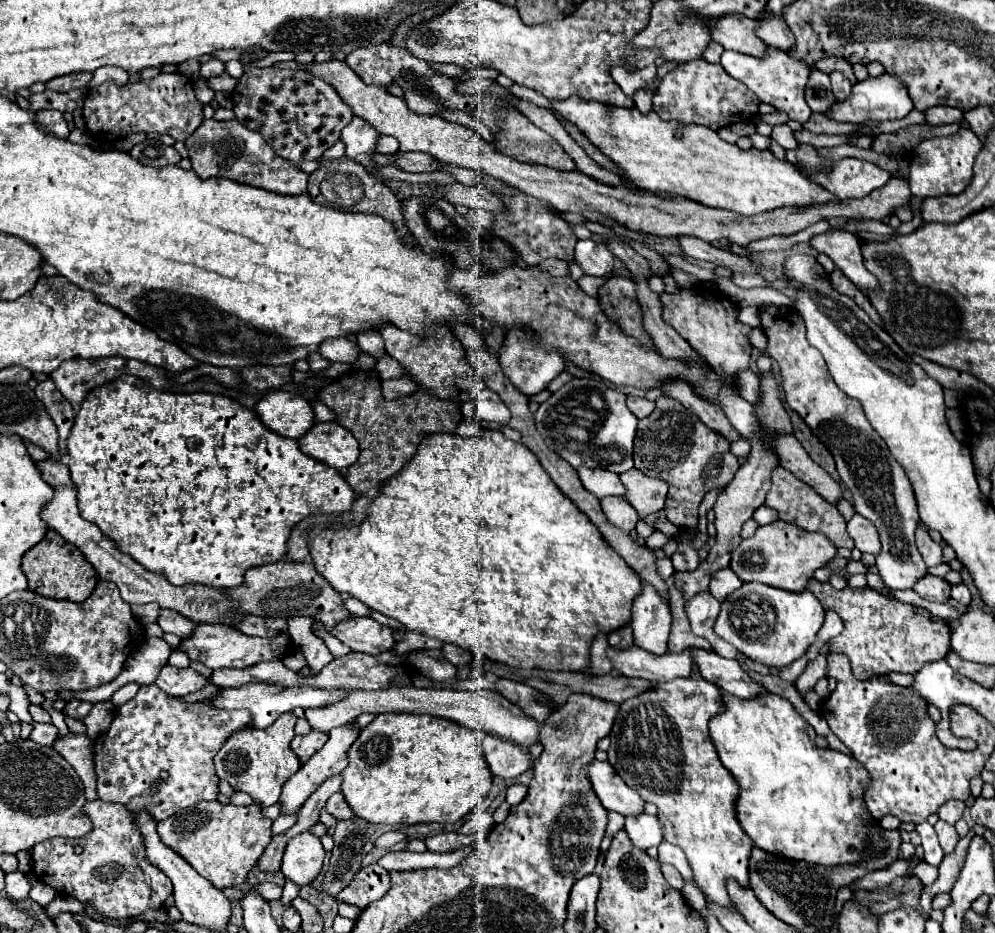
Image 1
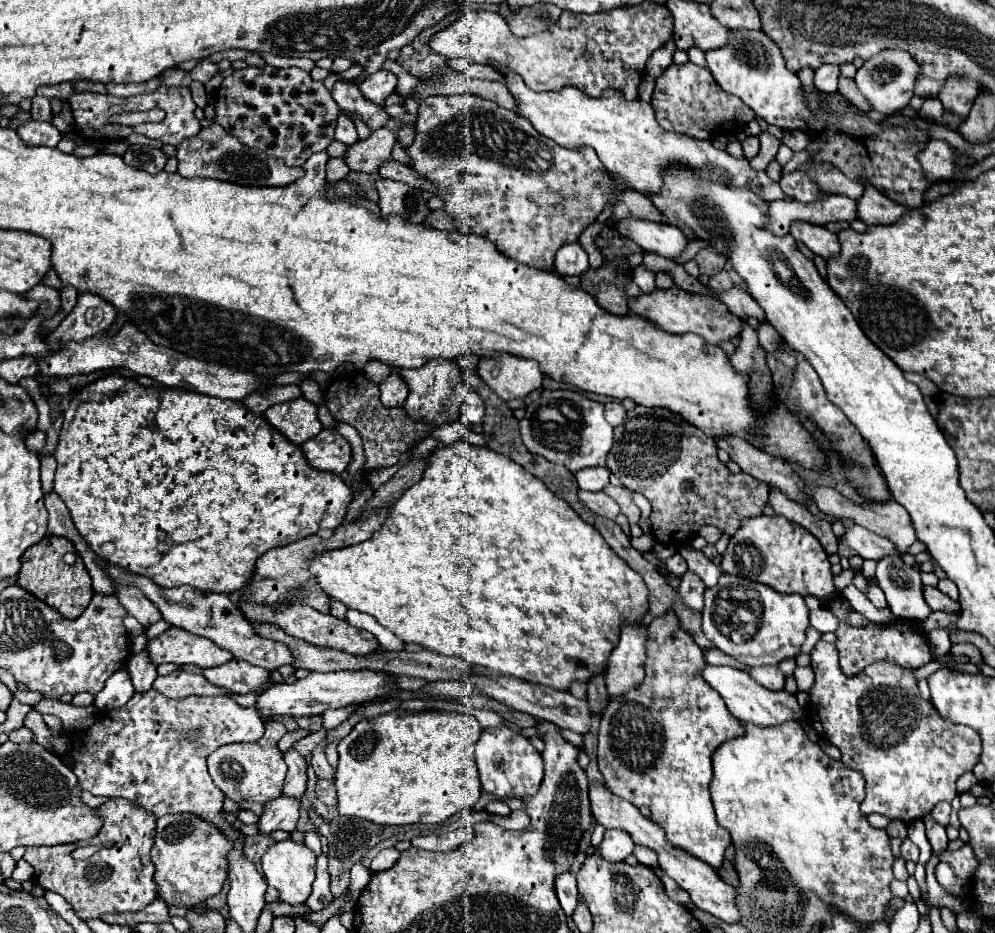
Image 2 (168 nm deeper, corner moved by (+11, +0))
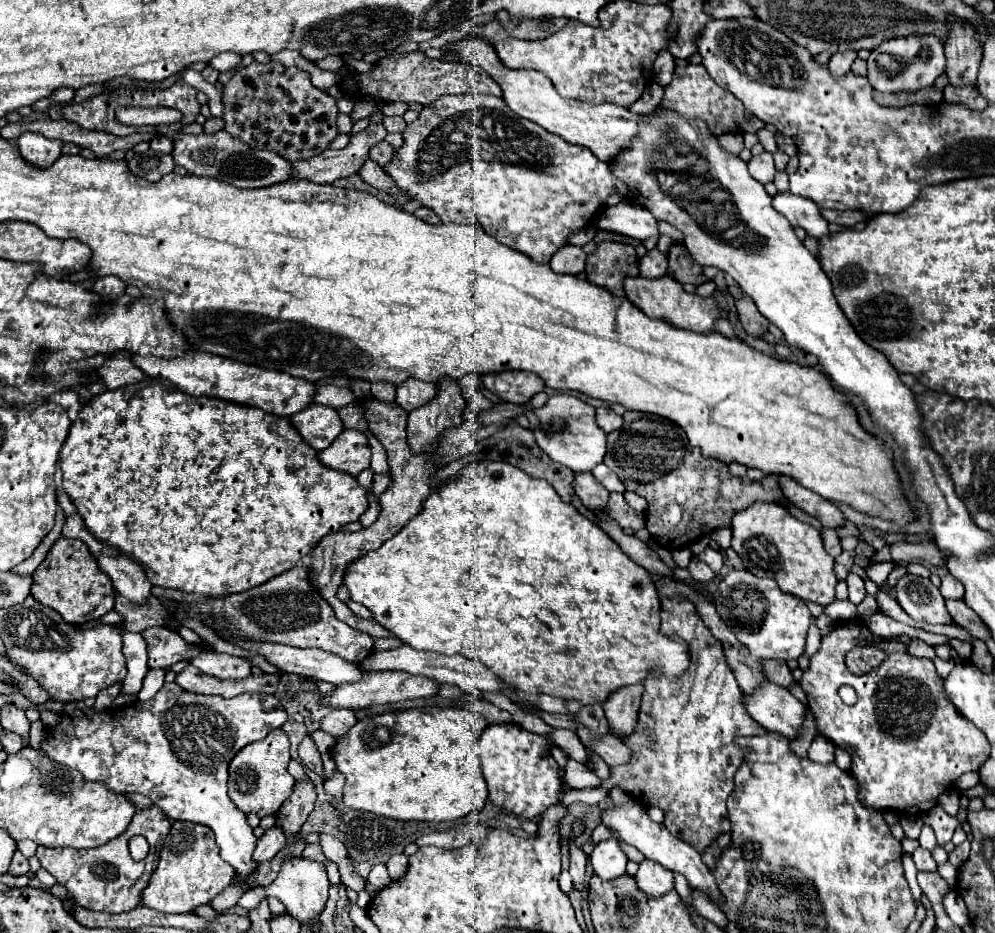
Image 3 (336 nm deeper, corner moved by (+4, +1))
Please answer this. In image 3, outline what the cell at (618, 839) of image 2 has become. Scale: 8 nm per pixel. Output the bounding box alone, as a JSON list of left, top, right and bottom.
[590,840,626,880]

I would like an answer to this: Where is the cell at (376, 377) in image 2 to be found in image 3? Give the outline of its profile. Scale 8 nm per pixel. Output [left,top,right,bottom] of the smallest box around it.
[372,382,396,404]

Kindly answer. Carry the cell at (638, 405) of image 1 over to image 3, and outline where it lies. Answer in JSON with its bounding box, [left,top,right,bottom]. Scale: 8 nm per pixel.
[596,408,622,432]

